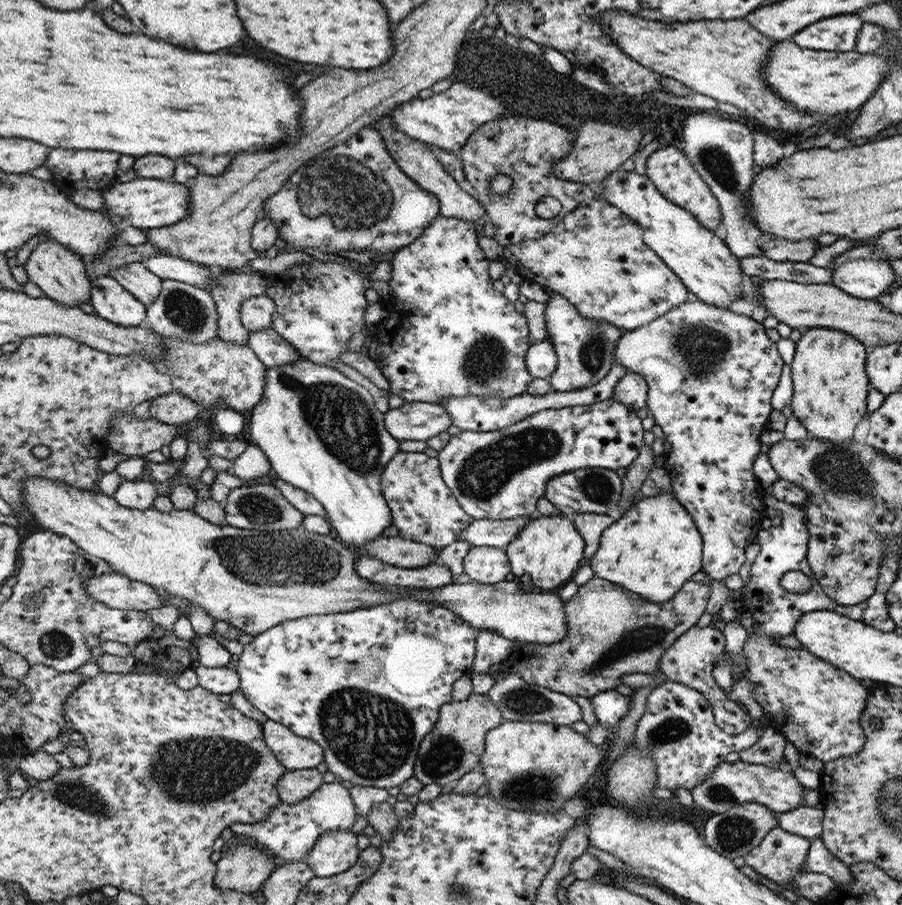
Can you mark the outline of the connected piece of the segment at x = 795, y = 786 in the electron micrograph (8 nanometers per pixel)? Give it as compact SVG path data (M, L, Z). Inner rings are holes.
M740 760L735 763L724 761L709 778L711 779L694 787L691 794L693 802L698 808L714 814L724 814L729 808L748 802L767 805L776 814L804 806L802 805L804 786L796 779L790 769L750 764Z

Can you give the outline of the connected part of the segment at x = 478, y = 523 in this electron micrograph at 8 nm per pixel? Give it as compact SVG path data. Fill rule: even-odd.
M538 513L531 516L519 516L510 520L476 520L462 532L463 540L467 540L472 547L490 546L504 549L511 540L522 530L522 527L530 520L534 519Z

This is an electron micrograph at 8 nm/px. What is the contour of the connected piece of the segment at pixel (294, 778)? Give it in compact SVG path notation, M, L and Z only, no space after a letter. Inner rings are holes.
M316 768L292 770L279 780L279 796L284 803L296 804L308 798L323 783L323 774Z

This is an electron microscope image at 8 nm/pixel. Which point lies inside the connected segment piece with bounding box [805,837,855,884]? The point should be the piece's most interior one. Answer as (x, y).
(819, 859)

